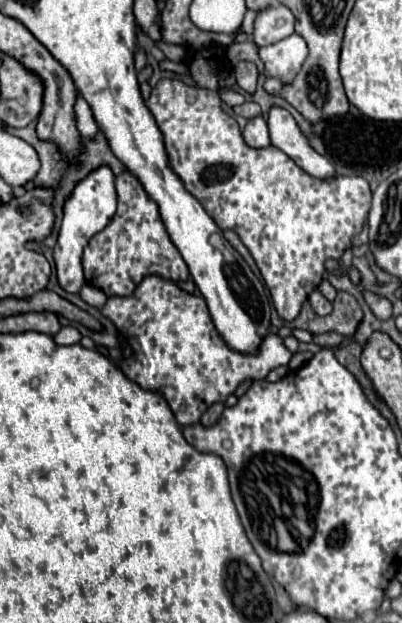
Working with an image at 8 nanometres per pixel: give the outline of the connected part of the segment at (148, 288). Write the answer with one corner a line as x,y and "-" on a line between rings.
158,275
146,277
132,297
108,299
102,315
128,331
128,337
138,345
132,359
122,361
122,373
142,389
160,393
182,427
198,423
208,405
224,401
244,379
264,379
272,369
288,365
292,359
278,335
268,335
256,355
230,351
212,325
206,301
180,291
176,283

